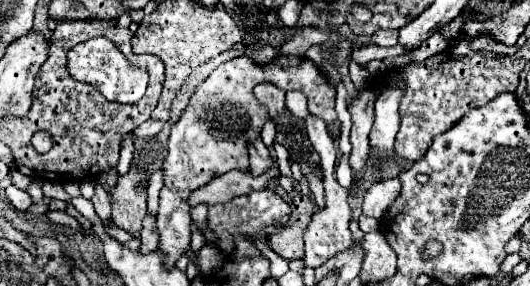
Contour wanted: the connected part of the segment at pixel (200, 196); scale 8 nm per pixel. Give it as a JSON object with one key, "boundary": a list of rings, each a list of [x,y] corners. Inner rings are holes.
{"boundary":[[[272,165],[272,169],[264,175],[260,175],[258,179],[250,175],[250,171],[228,171],[216,179],[212,179],[212,183],[192,191],[188,195],[188,205],[196,207],[198,203],[206,203],[206,205],[214,205],[214,203],[228,203],[234,197],[240,195],[248,195],[252,191],[260,191],[268,185],[268,181],[272,177],[278,177],[278,165]]]}

